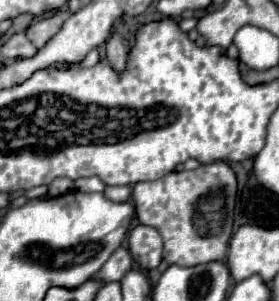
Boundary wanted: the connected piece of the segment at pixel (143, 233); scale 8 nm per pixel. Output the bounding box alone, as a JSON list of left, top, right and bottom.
[128,225,162,269]

